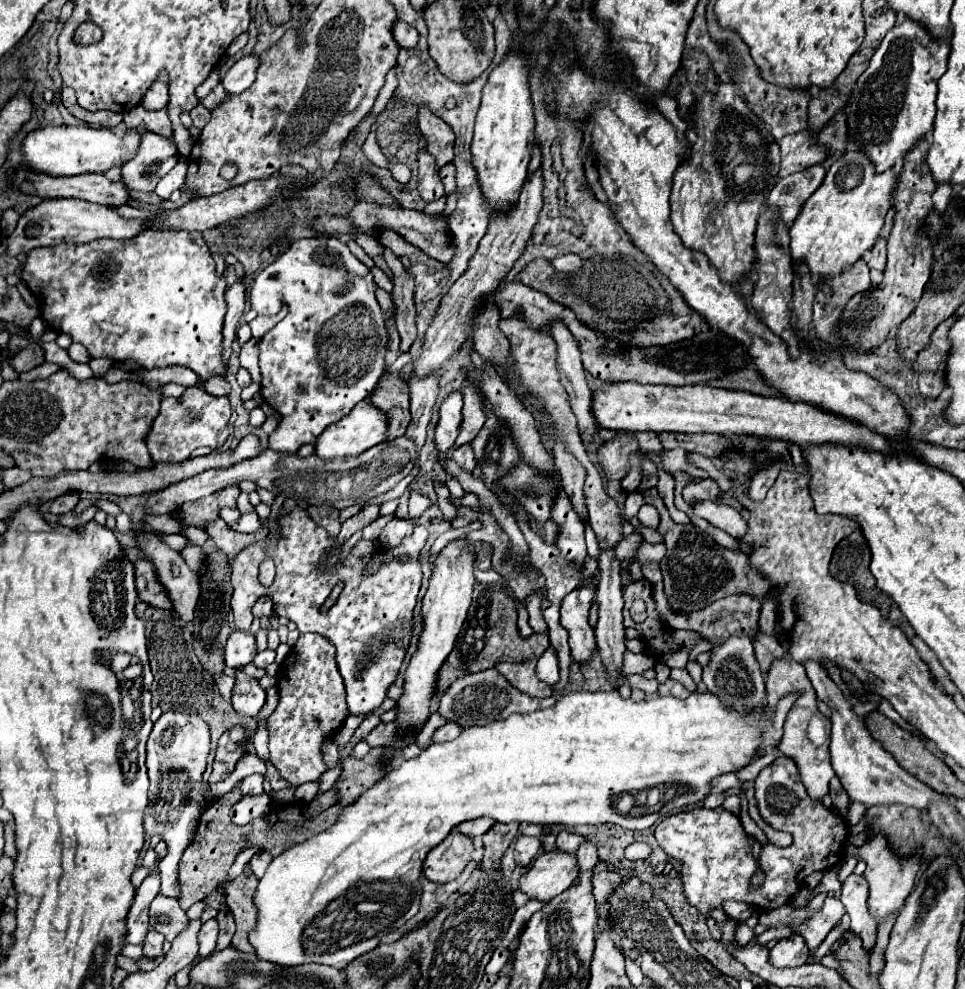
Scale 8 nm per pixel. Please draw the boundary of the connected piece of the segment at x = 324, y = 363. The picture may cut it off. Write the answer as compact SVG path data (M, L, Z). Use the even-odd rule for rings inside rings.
M303 238L293 241L276 262L256 276L250 300L252 308L262 316L274 316L288 304L288 314L260 340L260 392L278 414L283 414L280 424L269 435L268 448L295 454L300 446L316 442L326 426L346 416L358 402L368 398L384 372L386 328L384 314L376 300L376 282L370 268L338 238Z

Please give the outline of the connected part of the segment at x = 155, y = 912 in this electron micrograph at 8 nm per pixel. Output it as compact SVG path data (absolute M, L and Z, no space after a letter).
M156 896L150 904L150 926L164 934L166 940L174 940L188 924L186 912L176 898Z

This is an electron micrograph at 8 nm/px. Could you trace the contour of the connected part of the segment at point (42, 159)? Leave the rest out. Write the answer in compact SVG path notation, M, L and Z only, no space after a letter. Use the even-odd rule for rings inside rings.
M46 126L40 130L30 132L24 142L22 142L22 154L26 156L28 164L36 172L44 172L50 176L78 176L78 174L88 174L88 172L108 172L110 168L122 166L130 158L136 156L140 140L142 140L144 128L132 128L126 130L122 138L118 138L110 128L90 128L90 126Z

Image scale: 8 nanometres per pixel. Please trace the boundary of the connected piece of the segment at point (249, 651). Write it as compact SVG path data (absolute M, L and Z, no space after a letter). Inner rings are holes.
M232 632L224 646L226 666L246 666L256 656L256 640L250 632Z

